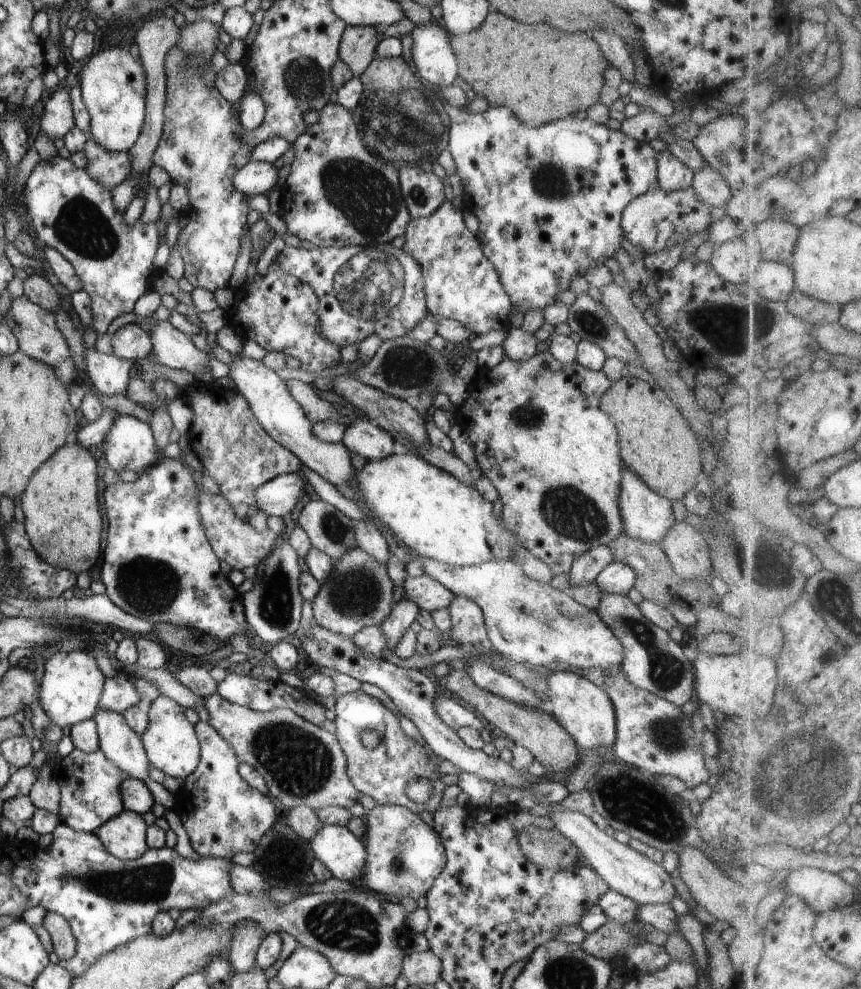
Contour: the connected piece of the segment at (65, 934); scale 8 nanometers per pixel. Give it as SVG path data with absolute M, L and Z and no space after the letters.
M47 912L42 926L46 928L53 942L53 950L64 964L70 964L77 953L77 940L70 923L61 914Z

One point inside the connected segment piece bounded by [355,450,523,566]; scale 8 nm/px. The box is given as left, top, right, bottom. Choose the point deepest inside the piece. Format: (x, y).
(439, 516)

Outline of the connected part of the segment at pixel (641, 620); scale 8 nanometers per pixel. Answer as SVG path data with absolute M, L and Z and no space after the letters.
M602 589L600 596L596 612L625 648L621 666L627 679L635 687L647 690L679 707L693 700L695 681L693 664L684 655L682 647L670 637L669 632L650 622L629 595L617 595Z

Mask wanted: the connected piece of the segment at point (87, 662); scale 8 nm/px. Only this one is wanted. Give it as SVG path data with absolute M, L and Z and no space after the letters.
M91 650L56 651L44 661L39 703L49 719L61 727L92 719L99 707L105 677Z

